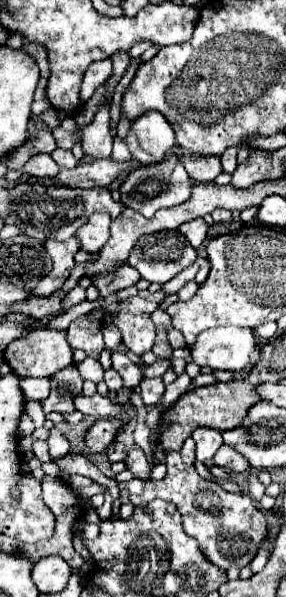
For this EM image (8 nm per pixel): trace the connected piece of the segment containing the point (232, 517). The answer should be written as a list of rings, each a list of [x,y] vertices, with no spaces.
[[[185,439],[179,451],[165,451],[167,475],[165,479],[145,483],[145,491],[141,495],[130,495],[129,501],[134,505],[150,503],[157,499],[171,501],[183,517],[185,533],[199,541],[203,555],[217,565],[219,569],[243,569],[249,565],[259,549],[259,545],[267,539],[267,521],[261,509],[255,507],[249,495],[233,495],[227,493],[217,483],[205,481],[195,471],[195,445],[193,439]]]

